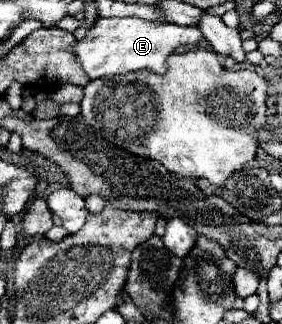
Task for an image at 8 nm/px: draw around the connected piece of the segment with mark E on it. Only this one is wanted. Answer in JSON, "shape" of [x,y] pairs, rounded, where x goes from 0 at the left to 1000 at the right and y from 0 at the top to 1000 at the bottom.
{"shape":[[[351,56],[294,123],[259,136],[259,167],[280,185],[316,247],[344,247],[401,228],[450,228],[486,216],[535,216],[550,228],[585,228],[585,185],[635,142],[706,142],[727,136],[727,111],[706,86],[521,68],[500,56]]]}

